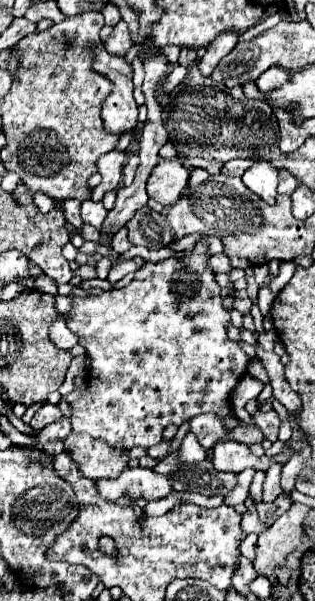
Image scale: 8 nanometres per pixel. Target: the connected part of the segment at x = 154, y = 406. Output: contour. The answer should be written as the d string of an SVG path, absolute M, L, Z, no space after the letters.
M199 241L195 251L183 253L181 259L145 263L127 287L85 299L73 297L67 327L79 337L79 345L91 361L87 393L71 403L73 431L111 443L111 447L121 441L127 449L135 445L147 449L161 443L161 433L167 425L181 427L201 413L215 413L227 431L245 425L231 409L231 393L247 373L249 357L227 337L231 315L221 305L221 287L207 267L209 257L205 251L205 241Z

